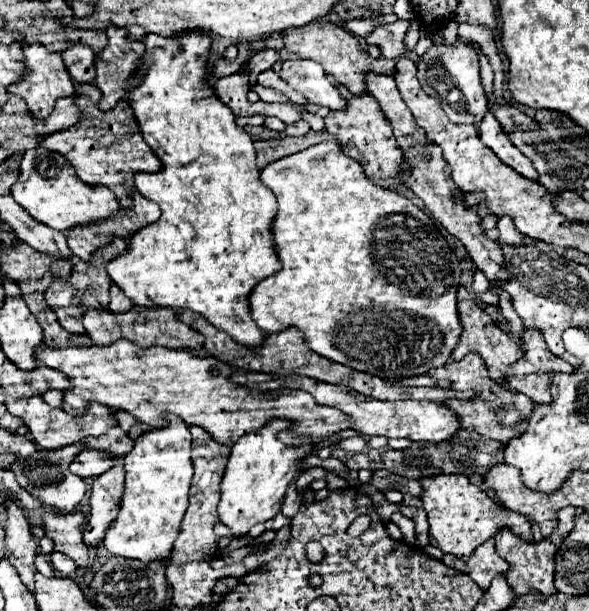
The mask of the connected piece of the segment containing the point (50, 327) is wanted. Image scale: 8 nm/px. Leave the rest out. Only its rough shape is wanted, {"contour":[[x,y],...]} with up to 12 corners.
{"contour":[[56,315],[38,317],[48,347],[92,345],[88,335],[72,335]]}

